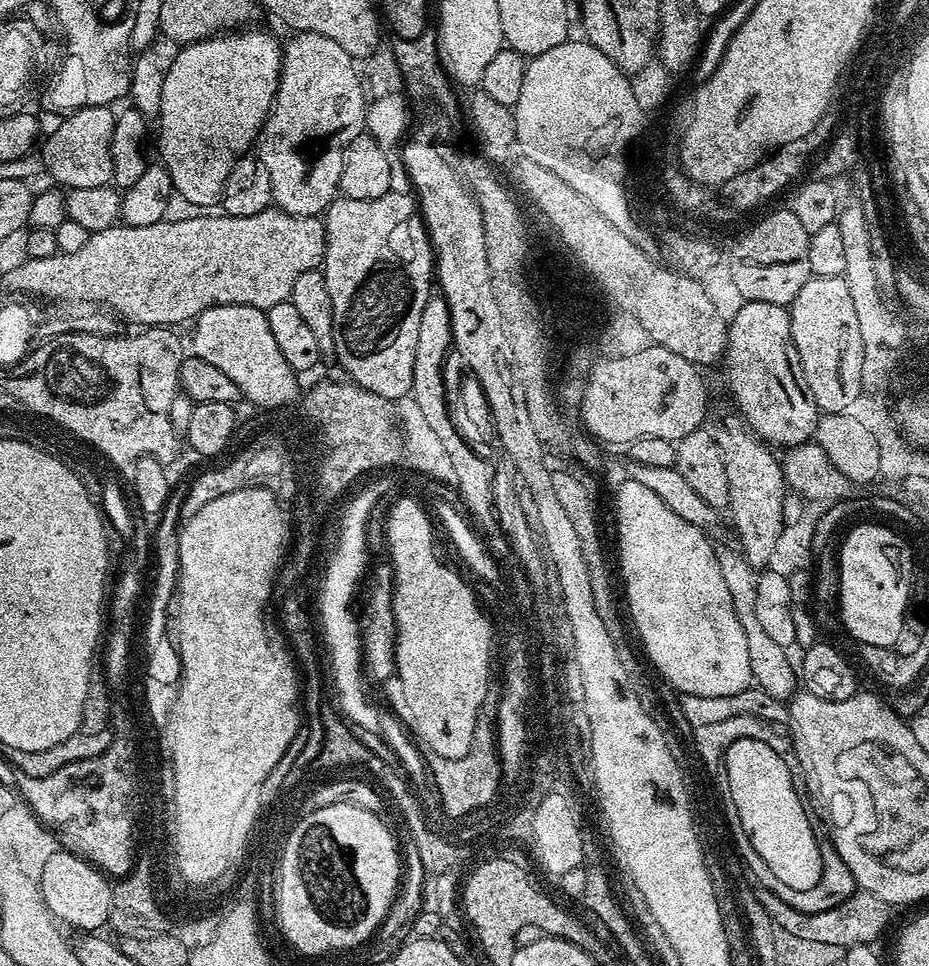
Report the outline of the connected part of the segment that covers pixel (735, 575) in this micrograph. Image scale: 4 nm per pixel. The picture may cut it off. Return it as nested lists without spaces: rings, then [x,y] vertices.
[[[717,547],[716,561],[722,570],[722,582],[726,582],[726,590],[730,590],[732,595],[734,614],[742,622],[742,630],[746,634],[746,651],[750,653],[750,670],[755,687],[766,690],[766,694],[787,702],[798,691],[797,669],[788,661],[789,653],[782,646],[778,646],[778,642],[773,642],[758,622],[758,613],[754,610],[758,595],[757,569],[748,565],[743,555],[735,547],[732,548]]]

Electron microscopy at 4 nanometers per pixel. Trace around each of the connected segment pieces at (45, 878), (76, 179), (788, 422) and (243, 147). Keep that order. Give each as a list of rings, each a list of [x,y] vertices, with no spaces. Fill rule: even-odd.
[[[58,850],[38,873],[42,898],[61,925],[70,924],[74,928],[81,928],[81,933],[92,934],[108,924],[112,909],[112,884],[99,868],[74,852]]]
[[[108,106],[98,108],[78,109],[75,112],[65,115],[61,119],[60,125],[53,132],[47,133],[42,151],[42,164],[54,179],[57,185],[69,188],[97,188],[103,184],[112,184],[112,155],[110,146],[112,145],[112,131],[116,125],[116,118],[113,109]]]
[[[753,300],[739,306],[741,308],[727,321],[727,347],[722,365],[728,379],[728,392],[741,412],[743,423],[764,444],[776,450],[809,443],[816,435],[821,413],[798,375],[788,308],[783,304]]]
[[[248,28],[245,30],[238,30],[235,32],[228,32],[225,34],[217,34],[211,36],[209,40],[200,40],[196,44],[190,44],[179,49],[177,56],[173,59],[169,72],[165,76],[165,81],[162,82],[162,100],[160,113],[158,115],[158,122],[160,122],[160,156],[164,167],[168,169],[170,178],[172,179],[172,186],[175,195],[181,196],[188,204],[193,204],[193,209],[208,210],[211,204],[219,205],[221,197],[224,194],[224,185],[228,180],[236,161],[241,159],[248,152],[247,148],[253,147],[254,141],[257,139],[257,133],[260,131],[267,118],[271,108],[272,100],[275,98],[276,86],[279,83],[280,66],[281,66],[281,51],[282,44],[279,40],[276,41],[274,37],[268,32],[263,32],[262,29]]]

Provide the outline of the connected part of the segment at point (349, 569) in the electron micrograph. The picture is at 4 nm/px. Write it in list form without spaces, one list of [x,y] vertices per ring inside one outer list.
[[[382,482],[368,488],[362,496],[356,497],[355,504],[348,508],[347,514],[338,516],[340,533],[336,536],[336,549],[333,550],[332,557],[324,568],[324,577],[320,580],[320,593],[316,596],[316,608],[320,611],[318,632],[322,637],[323,651],[324,648],[328,651],[328,664],[332,667],[332,684],[336,687],[334,696],[338,701],[339,711],[343,713],[348,723],[359,731],[378,734],[378,737],[384,740],[385,746],[394,752],[396,764],[402,769],[403,775],[418,789],[419,795],[431,797],[434,789],[430,783],[425,757],[423,755],[420,757],[421,749],[417,741],[410,735],[395,711],[381,712],[378,705],[368,701],[368,692],[364,689],[366,672],[362,651],[362,624],[358,619],[357,609],[356,612],[352,609],[352,603],[355,600],[357,603],[358,600],[358,589],[370,568],[370,559],[368,560],[370,531],[364,527],[364,519],[368,515],[368,509],[371,508],[373,500],[376,500],[377,493],[381,493],[386,486],[386,482]]]

